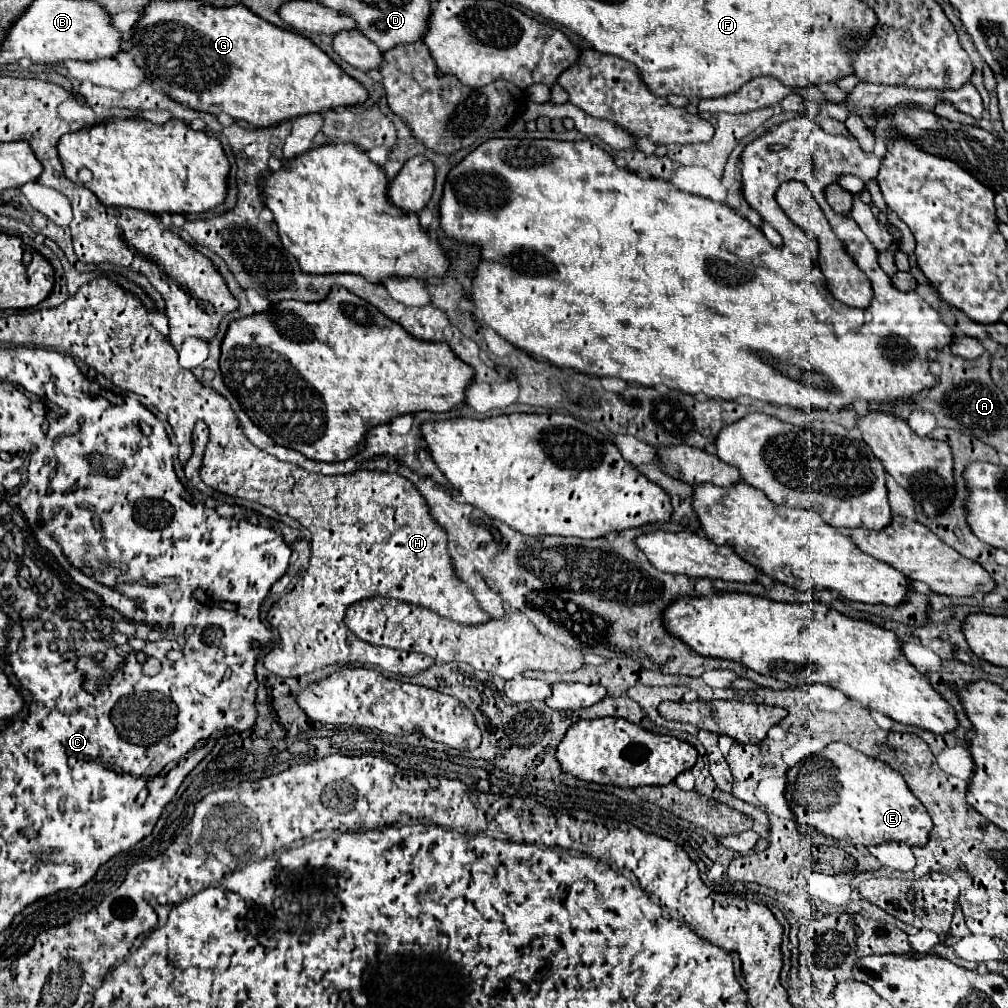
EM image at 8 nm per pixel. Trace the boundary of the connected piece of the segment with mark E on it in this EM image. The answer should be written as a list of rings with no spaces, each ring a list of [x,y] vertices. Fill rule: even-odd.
[[[832,742],[822,752],[810,754],[794,768],[790,768],[788,784],[786,784],[786,800],[802,832],[806,834],[822,832],[834,838],[836,842],[844,842],[844,844],[874,846],[884,842],[906,842],[908,846],[924,846],[932,830],[930,814],[926,812],[922,802],[910,792],[902,774],[890,768],[888,764],[884,764],[882,760],[870,758],[844,742]]]

